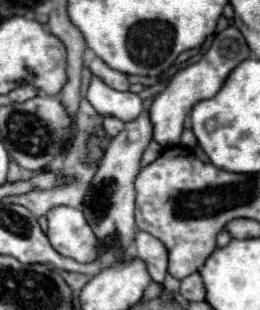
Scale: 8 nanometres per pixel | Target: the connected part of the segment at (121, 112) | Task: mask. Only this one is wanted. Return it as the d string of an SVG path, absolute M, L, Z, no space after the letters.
M93 76L91 80L87 98L101 116L115 116L123 122L135 120L143 110L143 102L137 94L117 92L109 88L105 82L101 82L97 76Z

